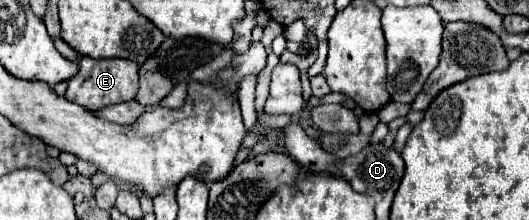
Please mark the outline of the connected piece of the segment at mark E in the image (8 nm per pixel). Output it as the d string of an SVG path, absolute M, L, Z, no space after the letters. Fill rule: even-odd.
M82 56L78 66L80 66L78 74L68 80L66 100L76 102L88 110L98 110L108 104L132 100L138 90L138 66L132 60L122 60L122 58L94 60L90 56Z

